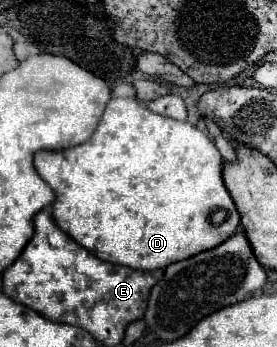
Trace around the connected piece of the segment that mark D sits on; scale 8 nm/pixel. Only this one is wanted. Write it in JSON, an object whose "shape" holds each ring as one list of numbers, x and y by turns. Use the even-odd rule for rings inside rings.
{"shape":[[112,98,88,142,62,152,38,152,34,156,40,178,46,180,58,196,54,202,56,224,100,260,136,270,166,268,222,244,238,230,240,214,222,180,224,164,226,160,210,136,190,122,150,112,136,98],[216,210,226,212,220,224,212,222]]}

